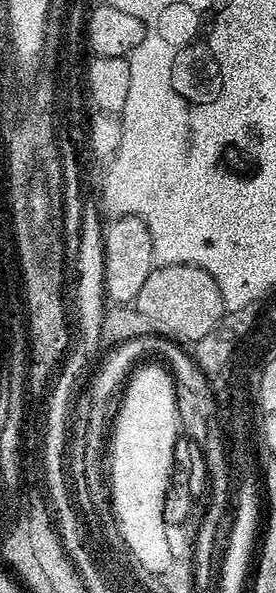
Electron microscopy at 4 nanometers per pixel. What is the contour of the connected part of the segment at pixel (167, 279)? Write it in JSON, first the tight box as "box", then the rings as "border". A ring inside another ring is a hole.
{"box":[134,265,225,343],"border":[[[162,265],[153,268],[150,275],[146,275],[146,283],[142,283],[142,291],[138,291],[134,307],[139,316],[153,321],[156,320],[162,327],[166,327],[169,334],[175,333],[189,343],[195,343],[209,334],[225,315],[222,291],[218,291],[218,283],[206,271],[202,271],[193,265]]]}

